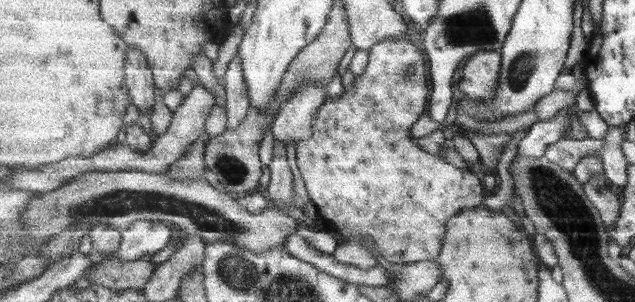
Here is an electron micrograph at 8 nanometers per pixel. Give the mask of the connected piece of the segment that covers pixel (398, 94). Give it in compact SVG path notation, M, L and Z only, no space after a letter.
M408 38L384 40L375 44L369 50L368 68L362 76L355 78L353 87L350 90L344 90L338 98L327 98L325 104L318 110L318 118L314 119L314 134L312 138L295 144L298 170L305 182L310 199L320 211L321 221L330 223L333 232L342 239L348 235L369 236L378 252L386 260L403 265L420 261L436 261L441 255L449 220L466 209L484 205L483 200L486 195L482 180L476 174L473 174L470 169L458 168L457 165L450 163L443 154L430 155L412 140L410 128L414 128L414 124L420 120L420 116L424 114L426 106L428 106L428 78L426 78L422 52Z

